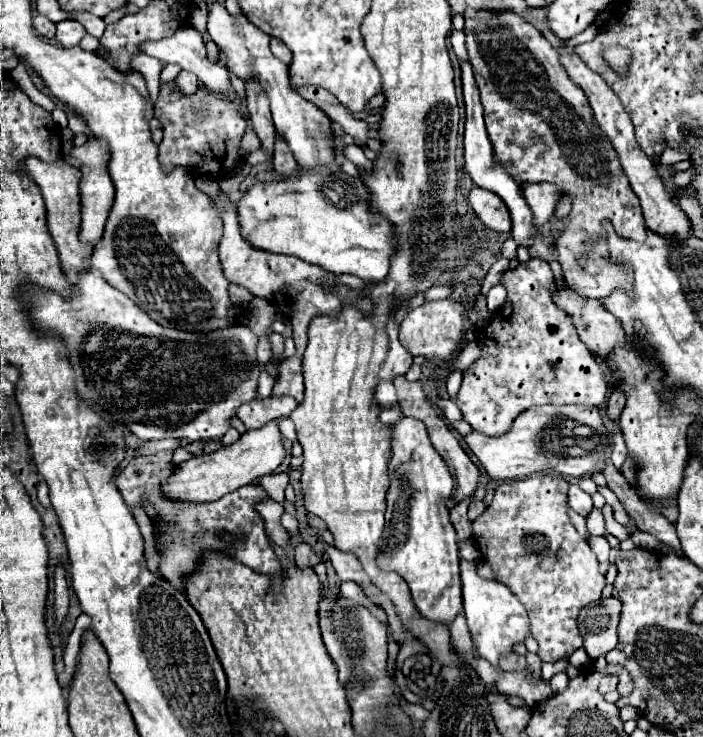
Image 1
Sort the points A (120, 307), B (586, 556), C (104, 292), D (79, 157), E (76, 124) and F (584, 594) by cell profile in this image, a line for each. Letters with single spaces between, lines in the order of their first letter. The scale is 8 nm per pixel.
A C
B F
D
E

